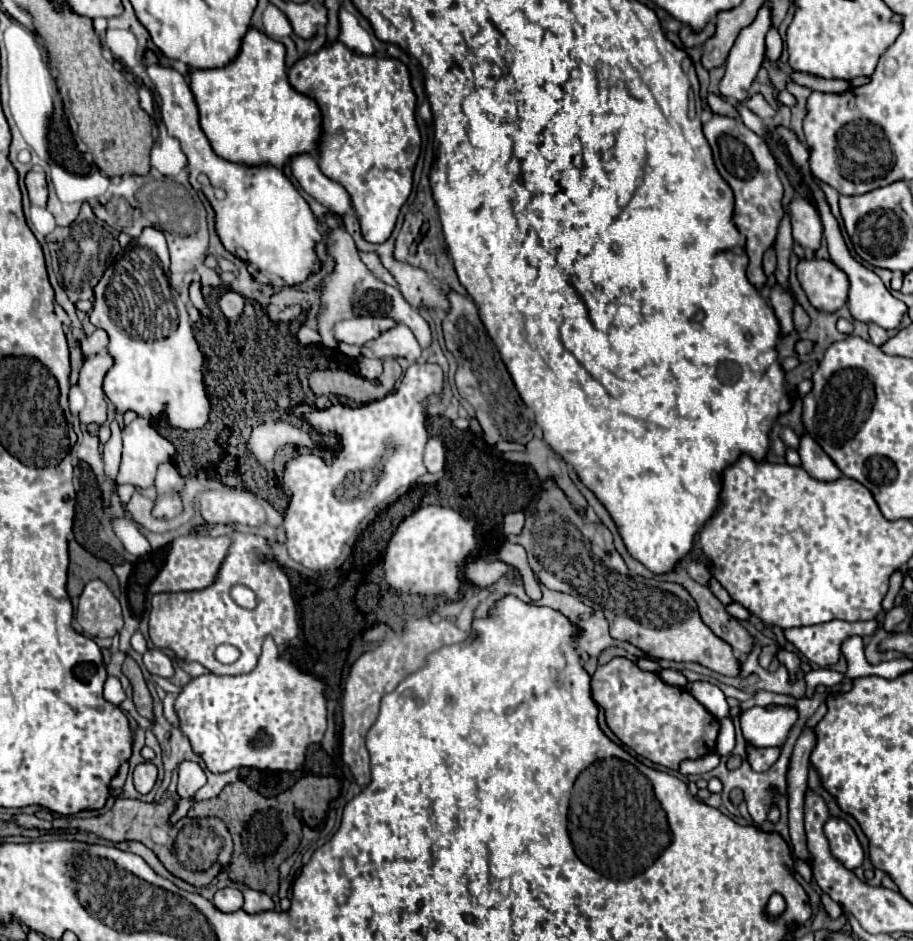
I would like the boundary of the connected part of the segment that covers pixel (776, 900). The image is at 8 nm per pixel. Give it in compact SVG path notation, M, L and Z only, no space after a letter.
M774 894L770 900L768 900L768 904L766 904L766 912L770 914L770 916L780 916L782 912L784 912L784 898L780 896L780 894Z

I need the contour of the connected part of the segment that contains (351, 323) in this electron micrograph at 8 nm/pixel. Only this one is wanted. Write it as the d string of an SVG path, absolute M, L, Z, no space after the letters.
M356 316L350 320L342 320L334 326L334 336L338 342L362 346L368 340L378 338L382 332L394 328L398 324L394 318L388 316Z

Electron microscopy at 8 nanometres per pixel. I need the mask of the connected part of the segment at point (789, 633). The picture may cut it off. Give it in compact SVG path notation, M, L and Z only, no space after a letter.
M830 620L818 626L804 626L804 628L788 628L784 630L786 640L810 662L818 664L820 668L828 668L830 664L838 662L840 658L840 644L854 636L870 636L878 626L878 620L864 620L864 622L846 622L846 620Z

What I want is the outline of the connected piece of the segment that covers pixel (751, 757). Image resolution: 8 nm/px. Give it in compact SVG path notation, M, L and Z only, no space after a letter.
M746 744L746 754L748 754L748 764L754 772L766 772L780 756L780 746L776 748L756 748Z

